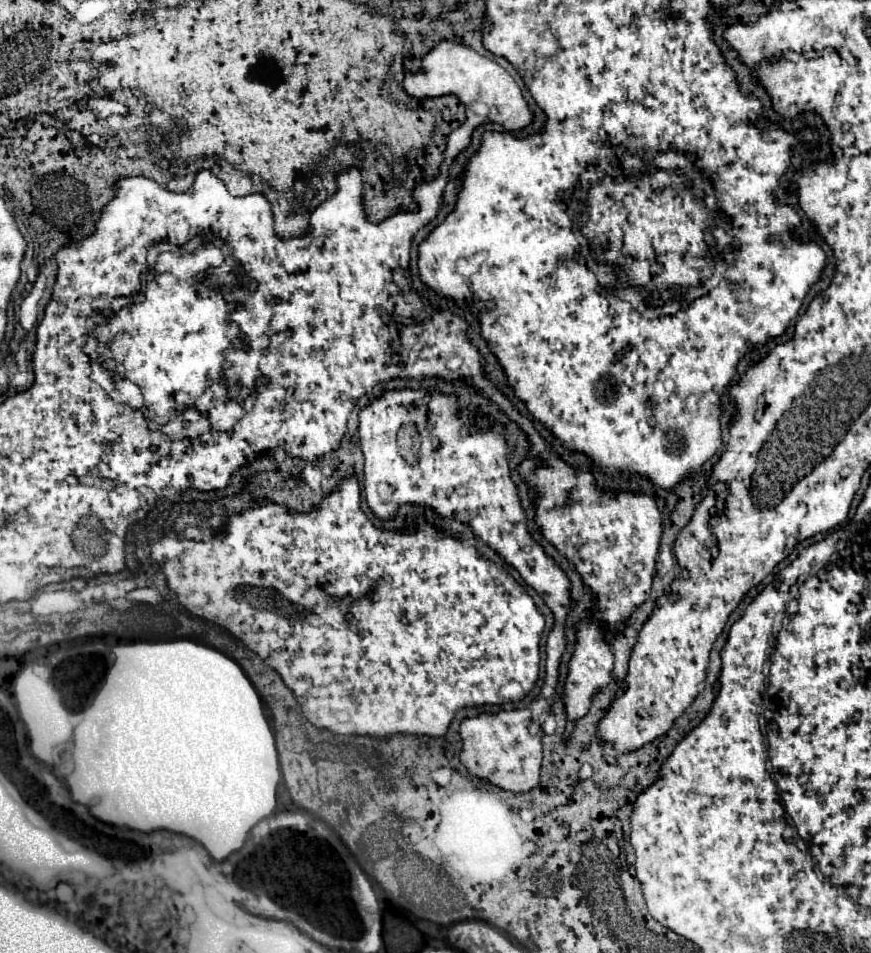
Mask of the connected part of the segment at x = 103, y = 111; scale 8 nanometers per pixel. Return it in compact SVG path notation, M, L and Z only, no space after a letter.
M91 98L89 108L99 116L99 118L107 118L111 114L125 114L127 108L115 100L107 100L107 98Z

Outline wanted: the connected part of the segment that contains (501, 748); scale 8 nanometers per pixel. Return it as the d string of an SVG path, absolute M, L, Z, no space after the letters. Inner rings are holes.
M501 710L499 714L481 714L461 722L463 750L459 754L463 766L477 778L483 778L509 792L529 792L539 786L543 759L543 733L529 734L531 710Z

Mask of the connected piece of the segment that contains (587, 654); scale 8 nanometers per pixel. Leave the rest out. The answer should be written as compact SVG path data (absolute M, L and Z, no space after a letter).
M581 624L577 632L577 648L573 652L573 658L569 660L569 676L565 684L565 708L569 718L565 736L569 736L569 732L573 730L573 722L587 714L591 696L611 682L611 668L613 668L613 656L609 644L601 638L599 624Z

